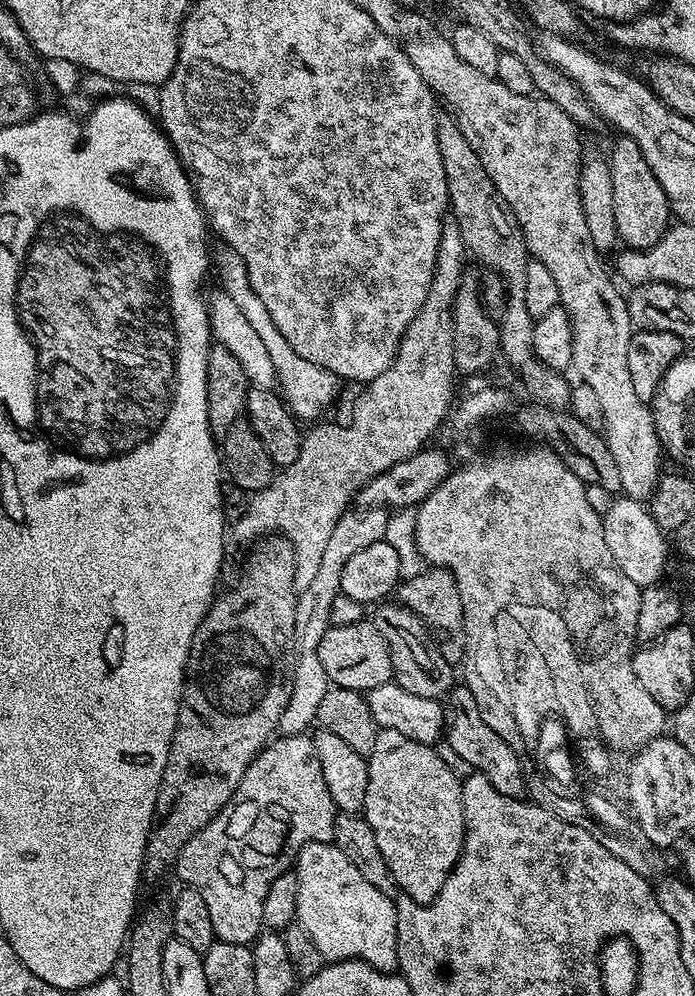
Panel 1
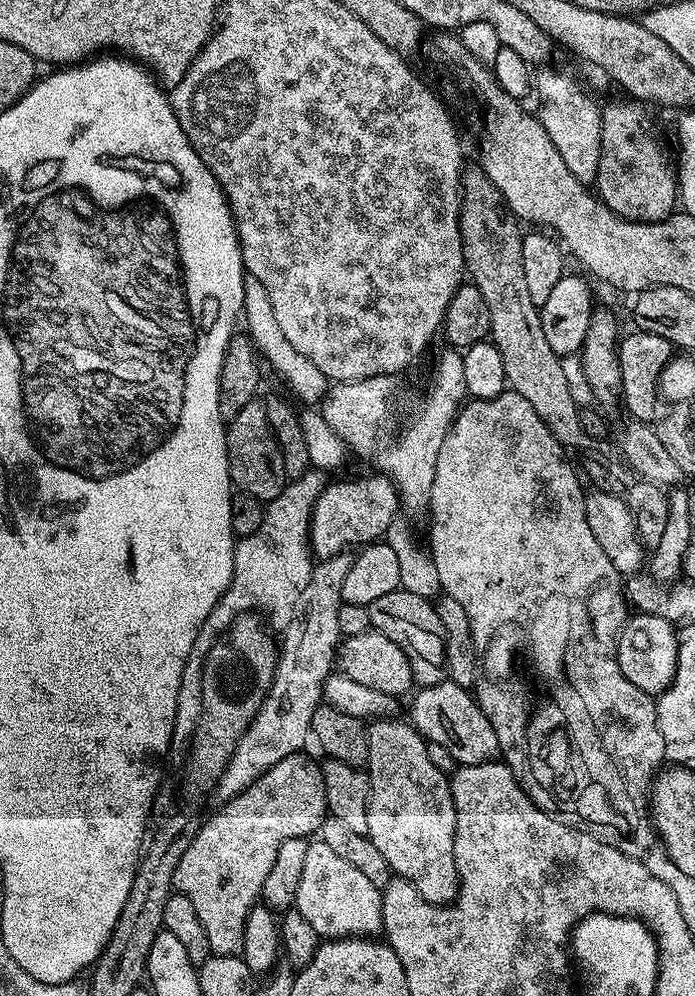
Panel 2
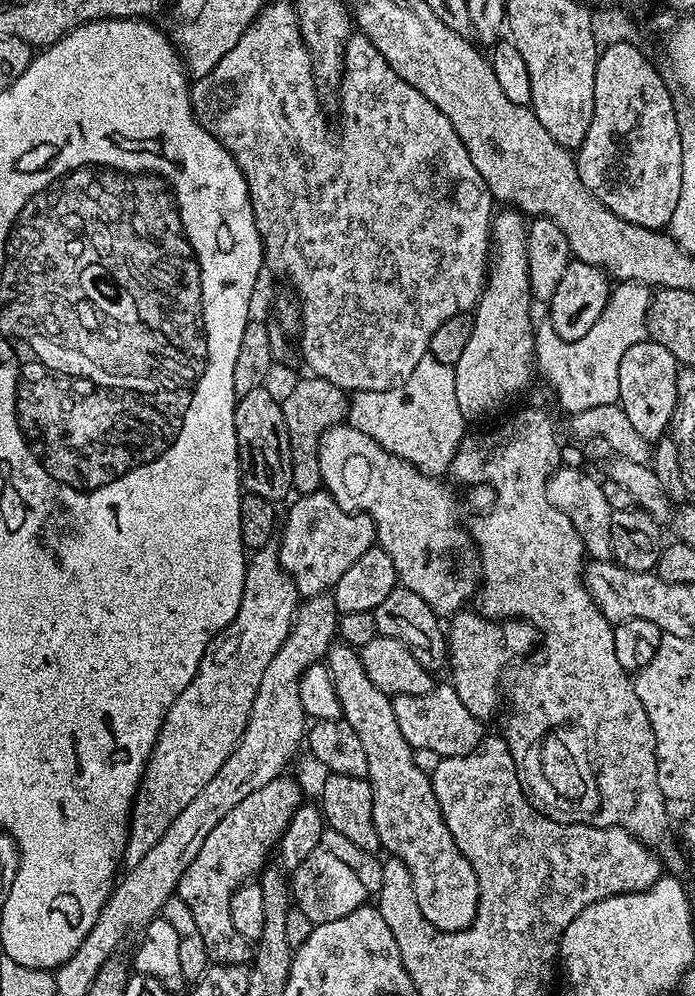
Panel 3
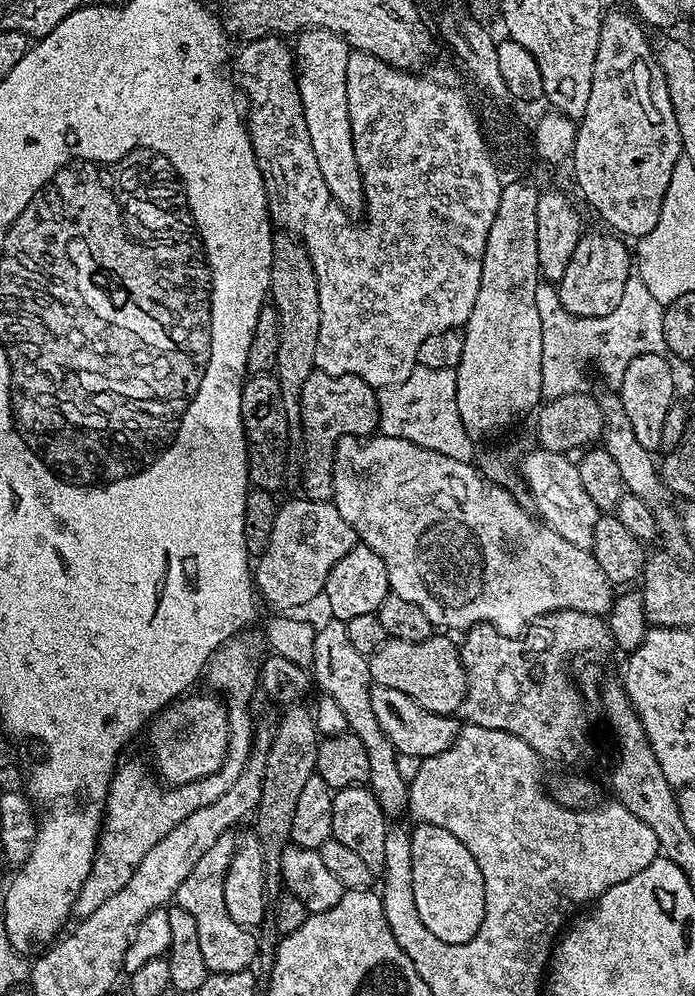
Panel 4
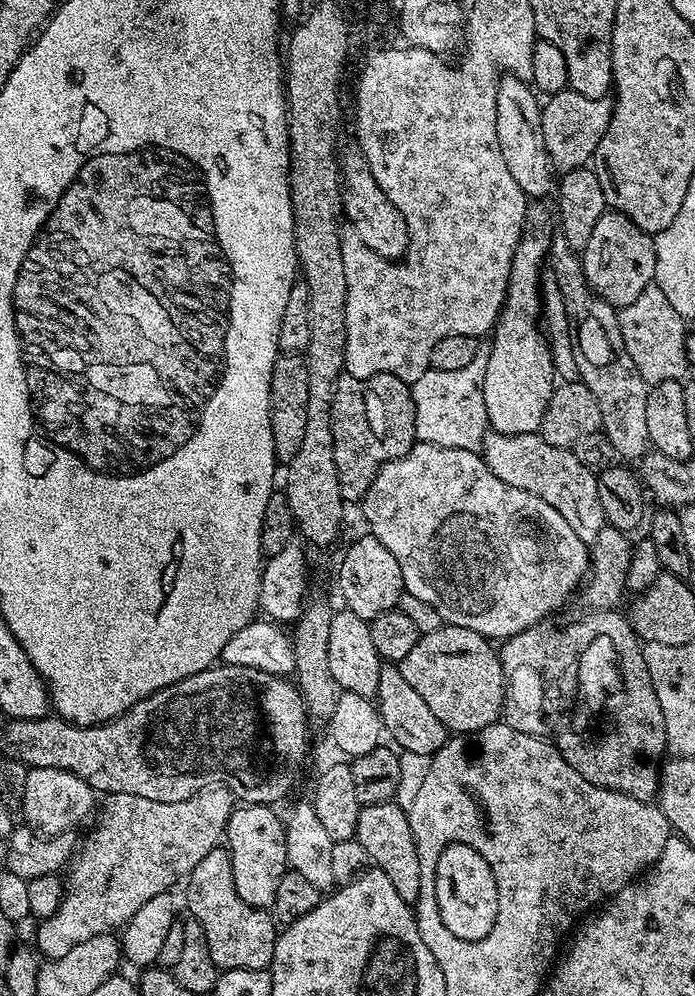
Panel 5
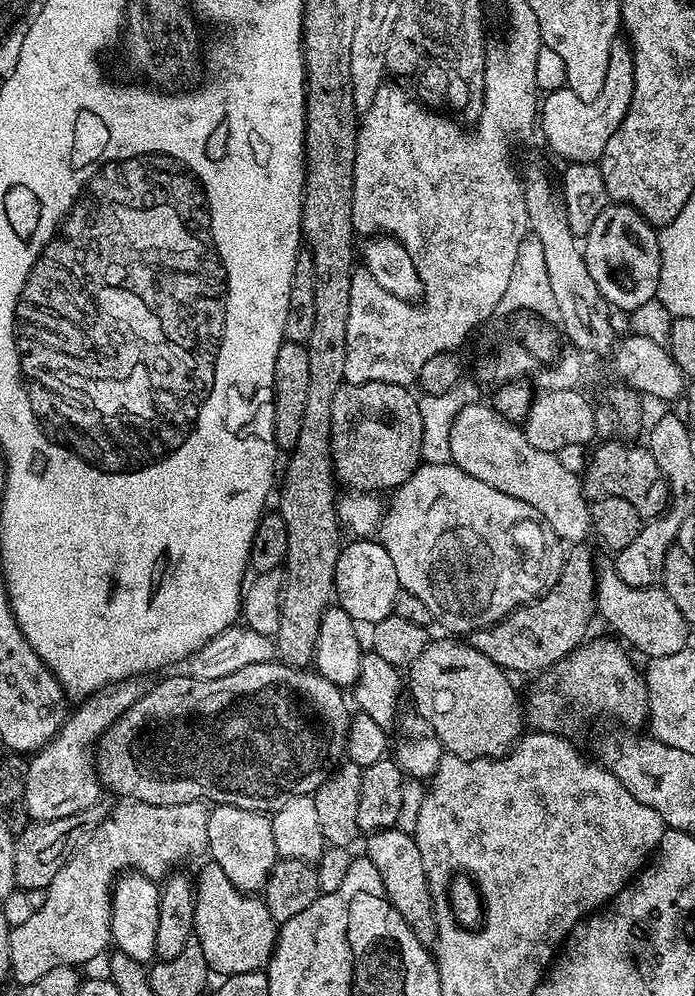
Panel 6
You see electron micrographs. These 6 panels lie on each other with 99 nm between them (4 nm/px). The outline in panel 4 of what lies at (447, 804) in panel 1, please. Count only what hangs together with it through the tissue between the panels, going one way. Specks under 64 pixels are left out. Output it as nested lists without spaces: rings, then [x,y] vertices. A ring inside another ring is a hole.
[[[329,619],[327,623],[319,625],[314,642],[310,672],[314,677],[315,687],[320,687],[325,697],[333,699],[338,709],[346,716],[347,731],[362,738],[362,746],[366,746],[366,754],[370,757],[370,778],[367,787],[376,795],[385,816],[395,818],[400,811],[403,813],[407,809],[409,781],[406,776],[404,780],[403,774],[400,773],[401,761],[398,759],[396,747],[392,745],[390,738],[386,738],[382,726],[378,726],[378,718],[374,718],[373,685],[368,675],[368,657],[354,650],[350,637],[346,635],[344,621]],[[427,822],[417,824],[420,825],[414,830],[411,829],[410,832],[412,837],[410,854],[412,855],[414,906],[418,906],[418,918],[422,918],[422,926],[426,926],[426,930],[430,930],[430,934],[434,934],[434,938],[442,938],[442,942],[447,944],[470,942],[482,926],[486,902],[490,895],[486,877],[482,874],[482,870],[478,870],[478,862],[474,862],[474,854],[470,854],[467,846],[458,842],[458,838],[454,838],[449,830]]]

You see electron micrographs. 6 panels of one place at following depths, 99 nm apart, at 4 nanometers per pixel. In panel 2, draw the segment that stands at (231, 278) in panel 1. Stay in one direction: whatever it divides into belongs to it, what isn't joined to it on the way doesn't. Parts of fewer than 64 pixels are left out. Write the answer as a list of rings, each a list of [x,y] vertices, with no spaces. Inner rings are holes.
[[[245,275],[244,278],[244,311],[242,313],[243,323],[248,323],[247,335],[251,336],[253,344],[256,345],[259,355],[272,366],[273,370],[296,391],[296,396],[304,406],[316,406],[324,399],[324,393],[330,387],[330,381],[306,354],[298,354],[294,346],[282,334],[278,327],[278,318],[274,315],[274,306],[270,303],[270,294],[266,294],[266,286],[258,282],[258,278]],[[268,359],[268,360],[267,360]]]

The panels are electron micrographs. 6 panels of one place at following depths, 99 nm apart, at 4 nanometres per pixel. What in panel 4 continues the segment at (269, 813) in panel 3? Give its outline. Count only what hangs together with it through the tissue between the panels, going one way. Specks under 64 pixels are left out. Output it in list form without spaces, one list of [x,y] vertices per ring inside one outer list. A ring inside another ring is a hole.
[[[225,834],[198,858],[194,870],[186,874],[182,886],[178,886],[174,904],[186,910],[194,918],[198,928],[198,946],[202,950],[204,965],[209,973],[243,972],[249,967],[252,959],[258,956],[257,937],[249,929],[238,926],[234,918],[230,918],[230,910],[224,908],[224,879],[232,856],[236,852],[237,841]]]

